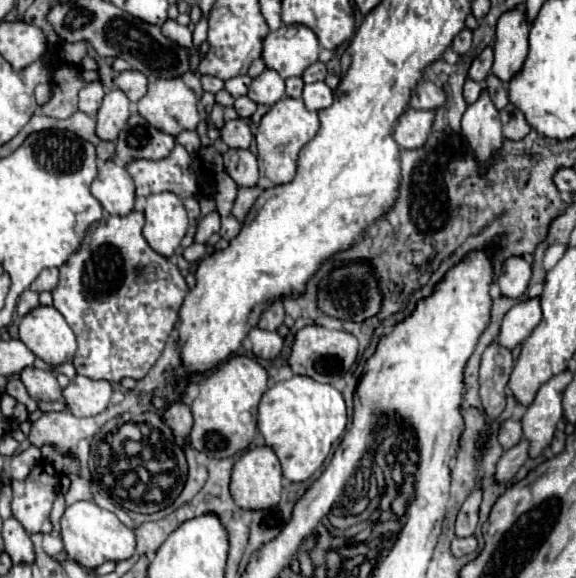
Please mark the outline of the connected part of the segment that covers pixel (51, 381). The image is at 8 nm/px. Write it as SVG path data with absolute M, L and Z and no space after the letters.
M25 368L21 372L21 380L29 392L29 396L39 400L59 400L61 398L61 386L53 372L37 370L37 368Z

